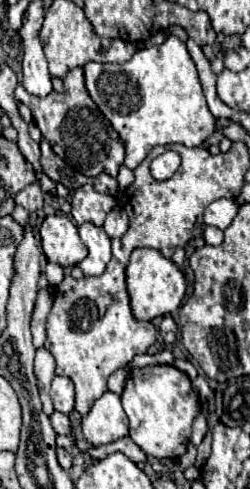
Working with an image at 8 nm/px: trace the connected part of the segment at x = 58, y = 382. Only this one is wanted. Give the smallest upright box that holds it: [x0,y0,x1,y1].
[50,377,74,413]

